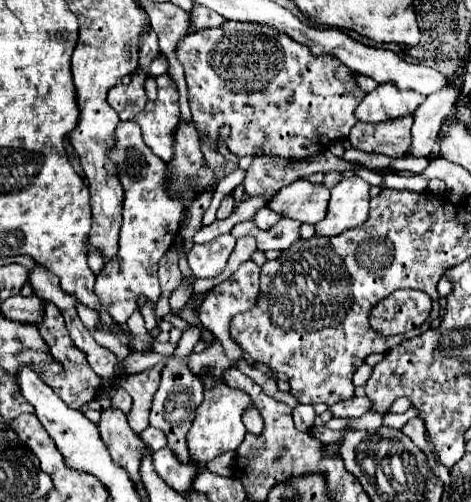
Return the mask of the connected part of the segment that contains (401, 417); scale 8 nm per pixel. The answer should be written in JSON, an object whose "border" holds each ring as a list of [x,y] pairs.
{"border":[[[410,407],[403,414],[387,413],[383,417],[383,425],[401,430],[402,427],[409,421],[411,418],[417,417],[419,412],[413,407]]]}

